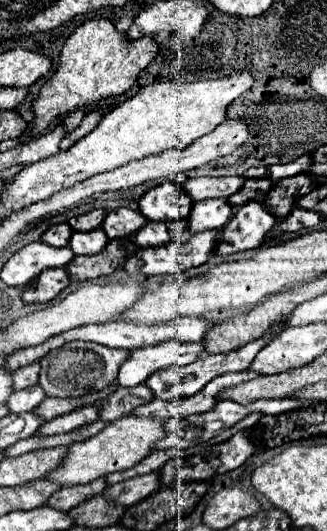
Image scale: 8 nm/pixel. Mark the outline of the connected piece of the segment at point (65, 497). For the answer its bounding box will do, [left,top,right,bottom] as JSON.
[45,478,105,512]

